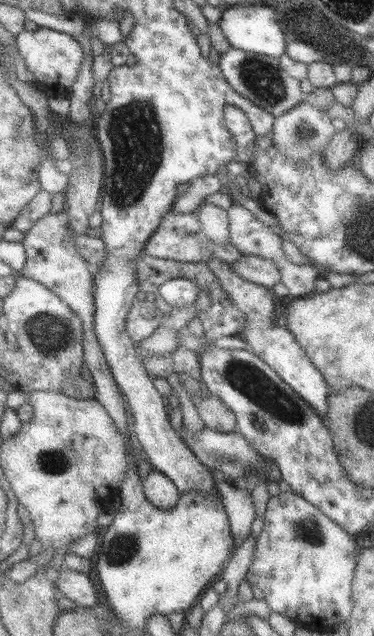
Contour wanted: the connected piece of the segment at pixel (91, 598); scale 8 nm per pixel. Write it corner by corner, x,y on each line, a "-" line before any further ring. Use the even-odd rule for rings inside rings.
66,566
59,572
56,584
61,590
61,594
73,600
77,605
94,607
99,604
99,594
93,578
89,576
89,571
83,573
77,570
70,570

